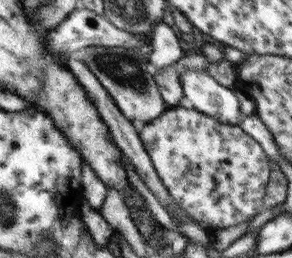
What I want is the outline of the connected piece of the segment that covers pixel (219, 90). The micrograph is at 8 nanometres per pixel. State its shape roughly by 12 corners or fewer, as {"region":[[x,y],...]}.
{"region":[[202,69],[180,75],[188,106],[239,125],[232,88]]}

